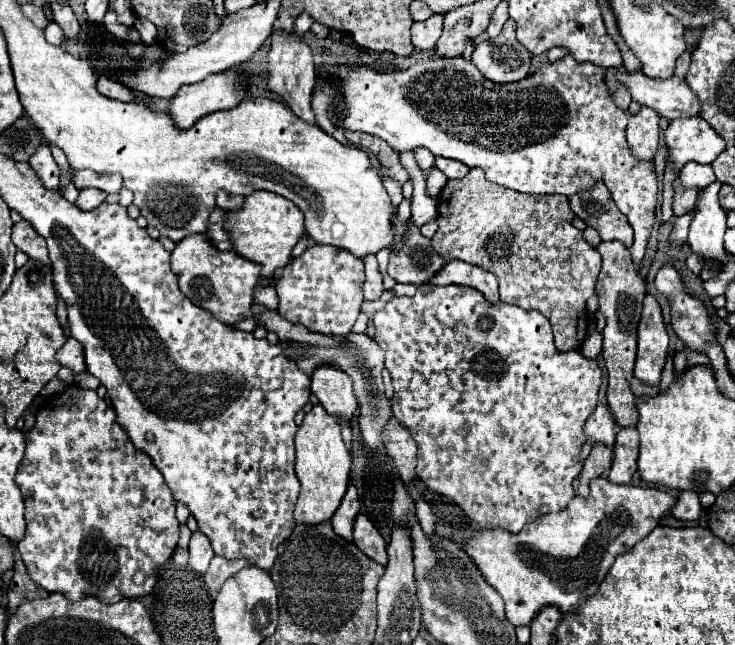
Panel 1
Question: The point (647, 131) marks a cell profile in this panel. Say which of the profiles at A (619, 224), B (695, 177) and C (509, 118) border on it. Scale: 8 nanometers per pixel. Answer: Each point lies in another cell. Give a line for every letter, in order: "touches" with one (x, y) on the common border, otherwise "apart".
A: apart
B: apart
C: touches (628, 145)

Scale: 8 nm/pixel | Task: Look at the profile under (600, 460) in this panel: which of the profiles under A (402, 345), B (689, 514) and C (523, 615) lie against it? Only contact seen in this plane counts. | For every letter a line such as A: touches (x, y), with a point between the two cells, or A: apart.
A: touches (575, 479)
B: apart
C: touches (589, 487)

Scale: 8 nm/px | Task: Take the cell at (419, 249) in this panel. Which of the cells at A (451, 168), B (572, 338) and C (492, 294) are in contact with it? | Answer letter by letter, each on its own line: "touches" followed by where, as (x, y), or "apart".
A: apart
B: touches (436, 251)
C: touches (436, 272)

